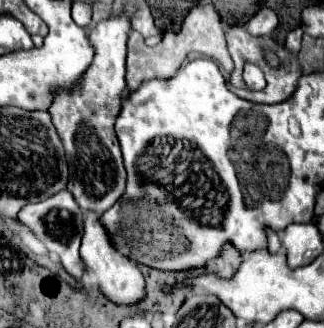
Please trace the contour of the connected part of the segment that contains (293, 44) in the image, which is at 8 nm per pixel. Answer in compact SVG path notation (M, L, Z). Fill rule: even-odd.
M293 29L293 31L287 35L287 41L285 41L287 49L293 51L293 53L297 53L299 47L301 47L301 37L303 37L303 29Z

